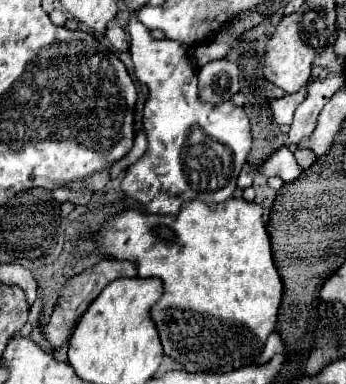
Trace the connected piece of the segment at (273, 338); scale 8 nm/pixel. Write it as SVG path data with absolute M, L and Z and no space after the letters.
M272 332L270 334L270 340L266 342L266 348L262 350L262 356L260 356L258 364L266 364L274 354L284 354L284 342L278 336L278 332Z

